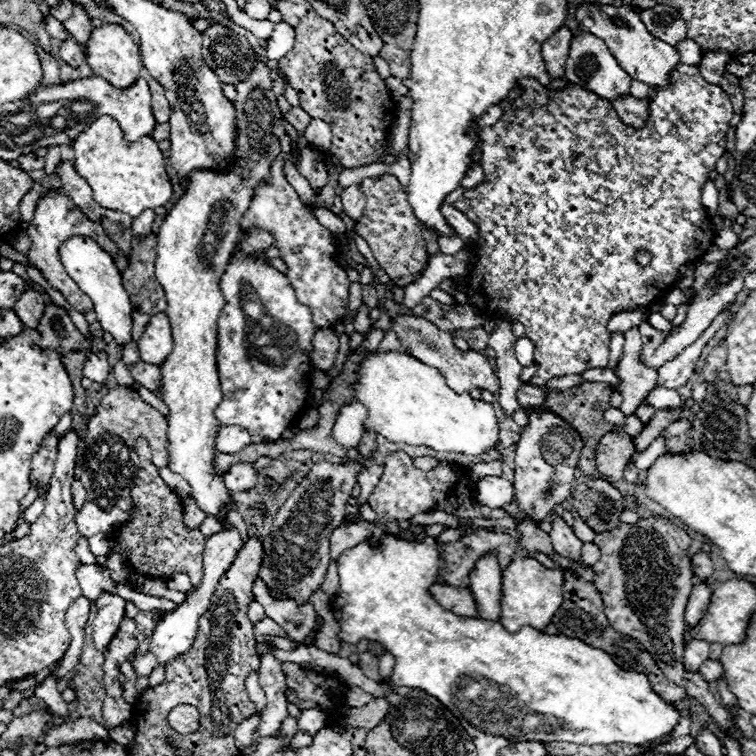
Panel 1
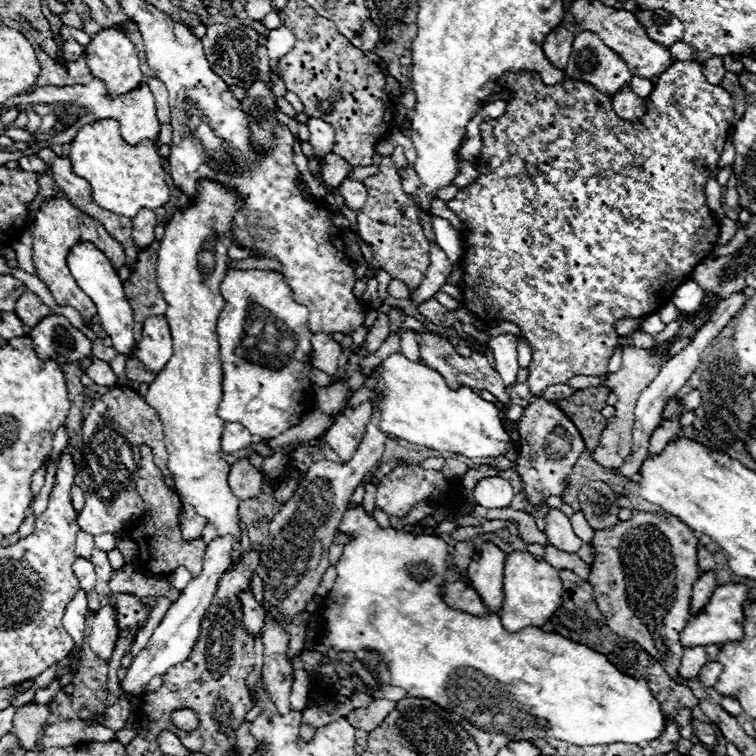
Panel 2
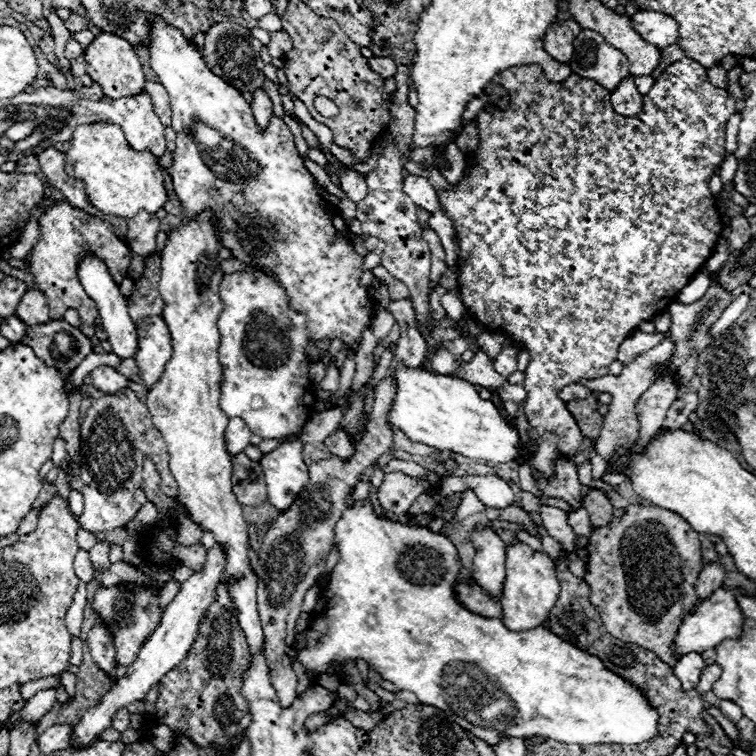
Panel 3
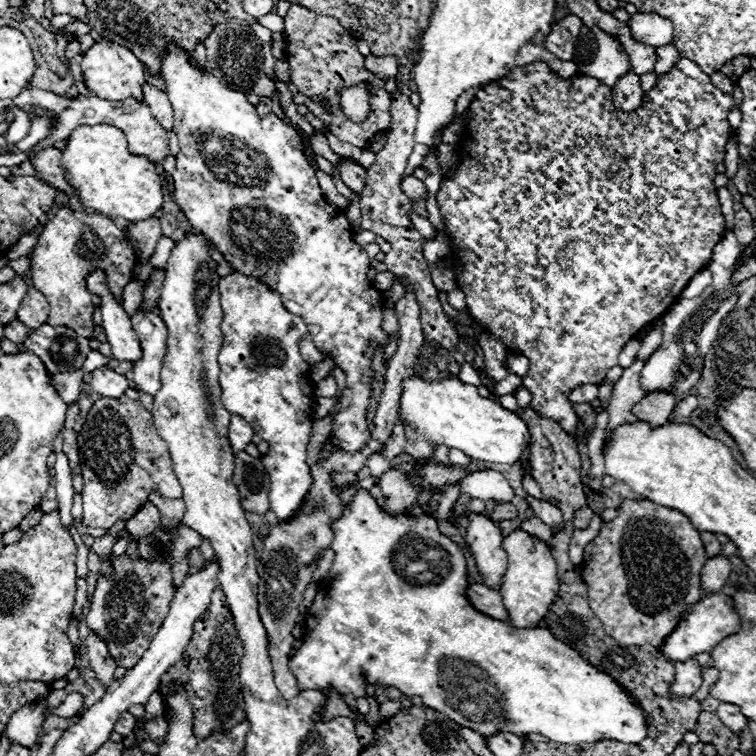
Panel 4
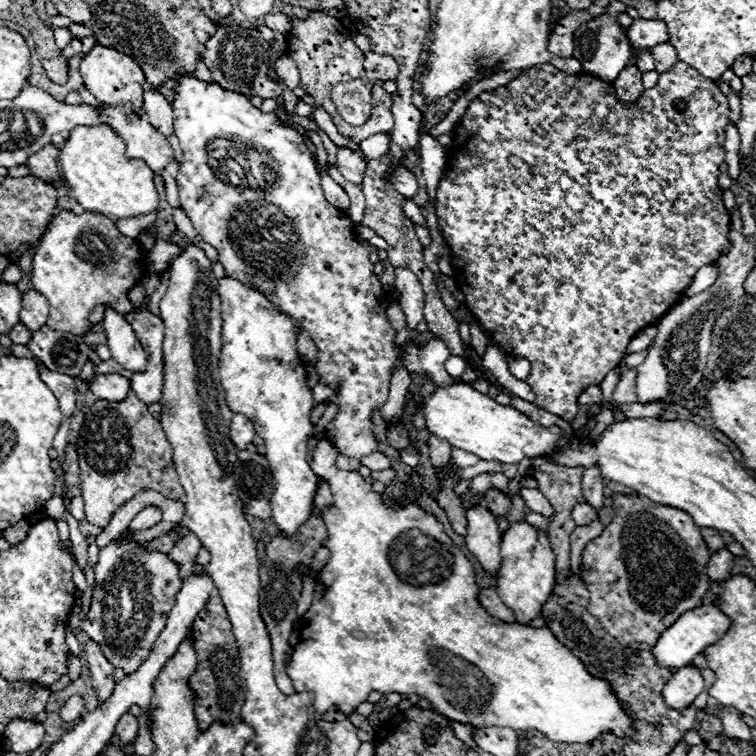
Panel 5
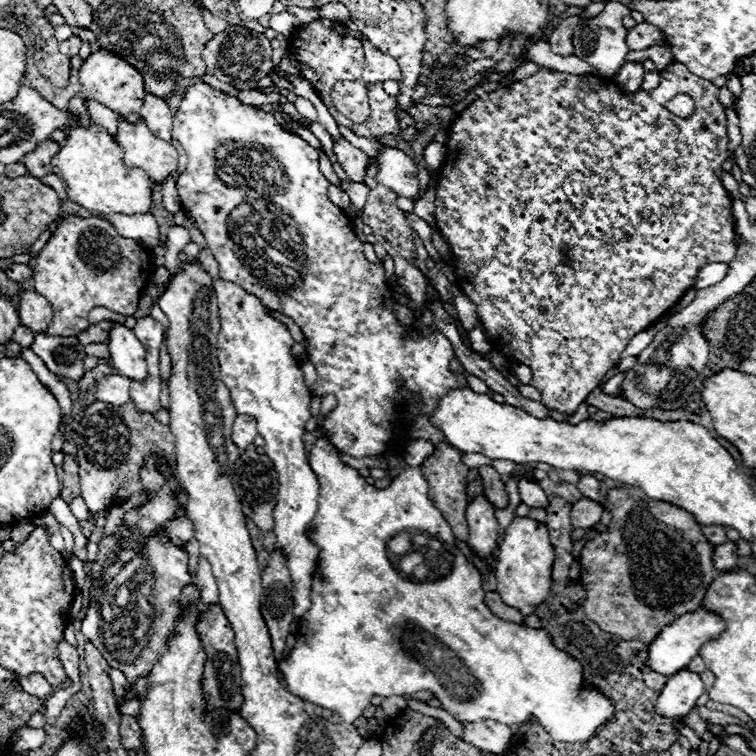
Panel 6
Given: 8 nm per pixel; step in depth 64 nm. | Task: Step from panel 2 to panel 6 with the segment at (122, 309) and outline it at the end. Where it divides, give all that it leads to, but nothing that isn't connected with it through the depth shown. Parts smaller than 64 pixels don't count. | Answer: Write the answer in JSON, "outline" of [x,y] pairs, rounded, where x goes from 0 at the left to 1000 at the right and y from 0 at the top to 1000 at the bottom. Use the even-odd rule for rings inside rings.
{"outline":[[[148,426],[143,444],[146,444],[143,463],[148,471],[148,481],[159,489],[159,495],[175,503],[190,503],[193,463],[185,455],[185,450],[177,444],[177,439],[159,426]]]}

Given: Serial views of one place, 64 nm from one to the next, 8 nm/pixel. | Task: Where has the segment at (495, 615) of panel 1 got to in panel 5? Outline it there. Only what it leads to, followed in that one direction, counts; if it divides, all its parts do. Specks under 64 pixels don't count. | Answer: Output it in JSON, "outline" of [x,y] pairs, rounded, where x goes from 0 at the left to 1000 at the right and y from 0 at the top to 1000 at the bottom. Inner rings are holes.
{"outline":[[[624,669],[616,675],[619,701],[616,701],[616,722],[630,735],[635,749],[648,759],[656,762],[664,746],[661,733],[661,714],[664,704],[659,698],[656,685],[638,669]]]}

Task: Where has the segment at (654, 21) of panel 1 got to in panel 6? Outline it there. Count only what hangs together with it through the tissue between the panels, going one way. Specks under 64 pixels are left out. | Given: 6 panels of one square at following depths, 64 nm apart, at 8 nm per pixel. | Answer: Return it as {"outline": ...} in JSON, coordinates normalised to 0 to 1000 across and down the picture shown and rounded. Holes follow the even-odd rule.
{"outline":[[[847,29],[841,32],[839,37],[831,40],[831,63],[833,66],[852,66],[857,61],[865,61],[865,58],[876,58],[878,56],[878,45],[870,34],[865,32],[857,32],[857,29]]]}

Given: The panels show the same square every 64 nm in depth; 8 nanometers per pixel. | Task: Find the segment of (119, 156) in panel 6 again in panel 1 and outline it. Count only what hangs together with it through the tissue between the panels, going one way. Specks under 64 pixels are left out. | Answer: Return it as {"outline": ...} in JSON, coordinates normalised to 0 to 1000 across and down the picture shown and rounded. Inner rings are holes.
{"outline":[[[135,153],[103,177],[95,196],[98,222],[119,243],[124,265],[135,275],[159,278],[180,288],[188,278],[204,278],[228,262],[228,241],[220,228],[217,204],[201,180],[188,180],[180,188],[169,188],[164,185],[156,161],[146,153]]]}

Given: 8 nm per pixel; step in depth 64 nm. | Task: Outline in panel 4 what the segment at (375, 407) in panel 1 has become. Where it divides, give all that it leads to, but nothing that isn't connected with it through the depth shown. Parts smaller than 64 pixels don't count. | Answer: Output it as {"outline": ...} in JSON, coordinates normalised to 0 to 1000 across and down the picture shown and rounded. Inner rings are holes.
{"outline":[[[556,497],[532,503],[529,556],[563,577],[574,590],[593,590],[614,598],[616,603],[653,614],[680,614],[688,608],[690,595],[701,585],[698,563],[683,548],[664,540],[648,526],[638,526],[630,511],[606,500],[585,500],[577,505]]]}

